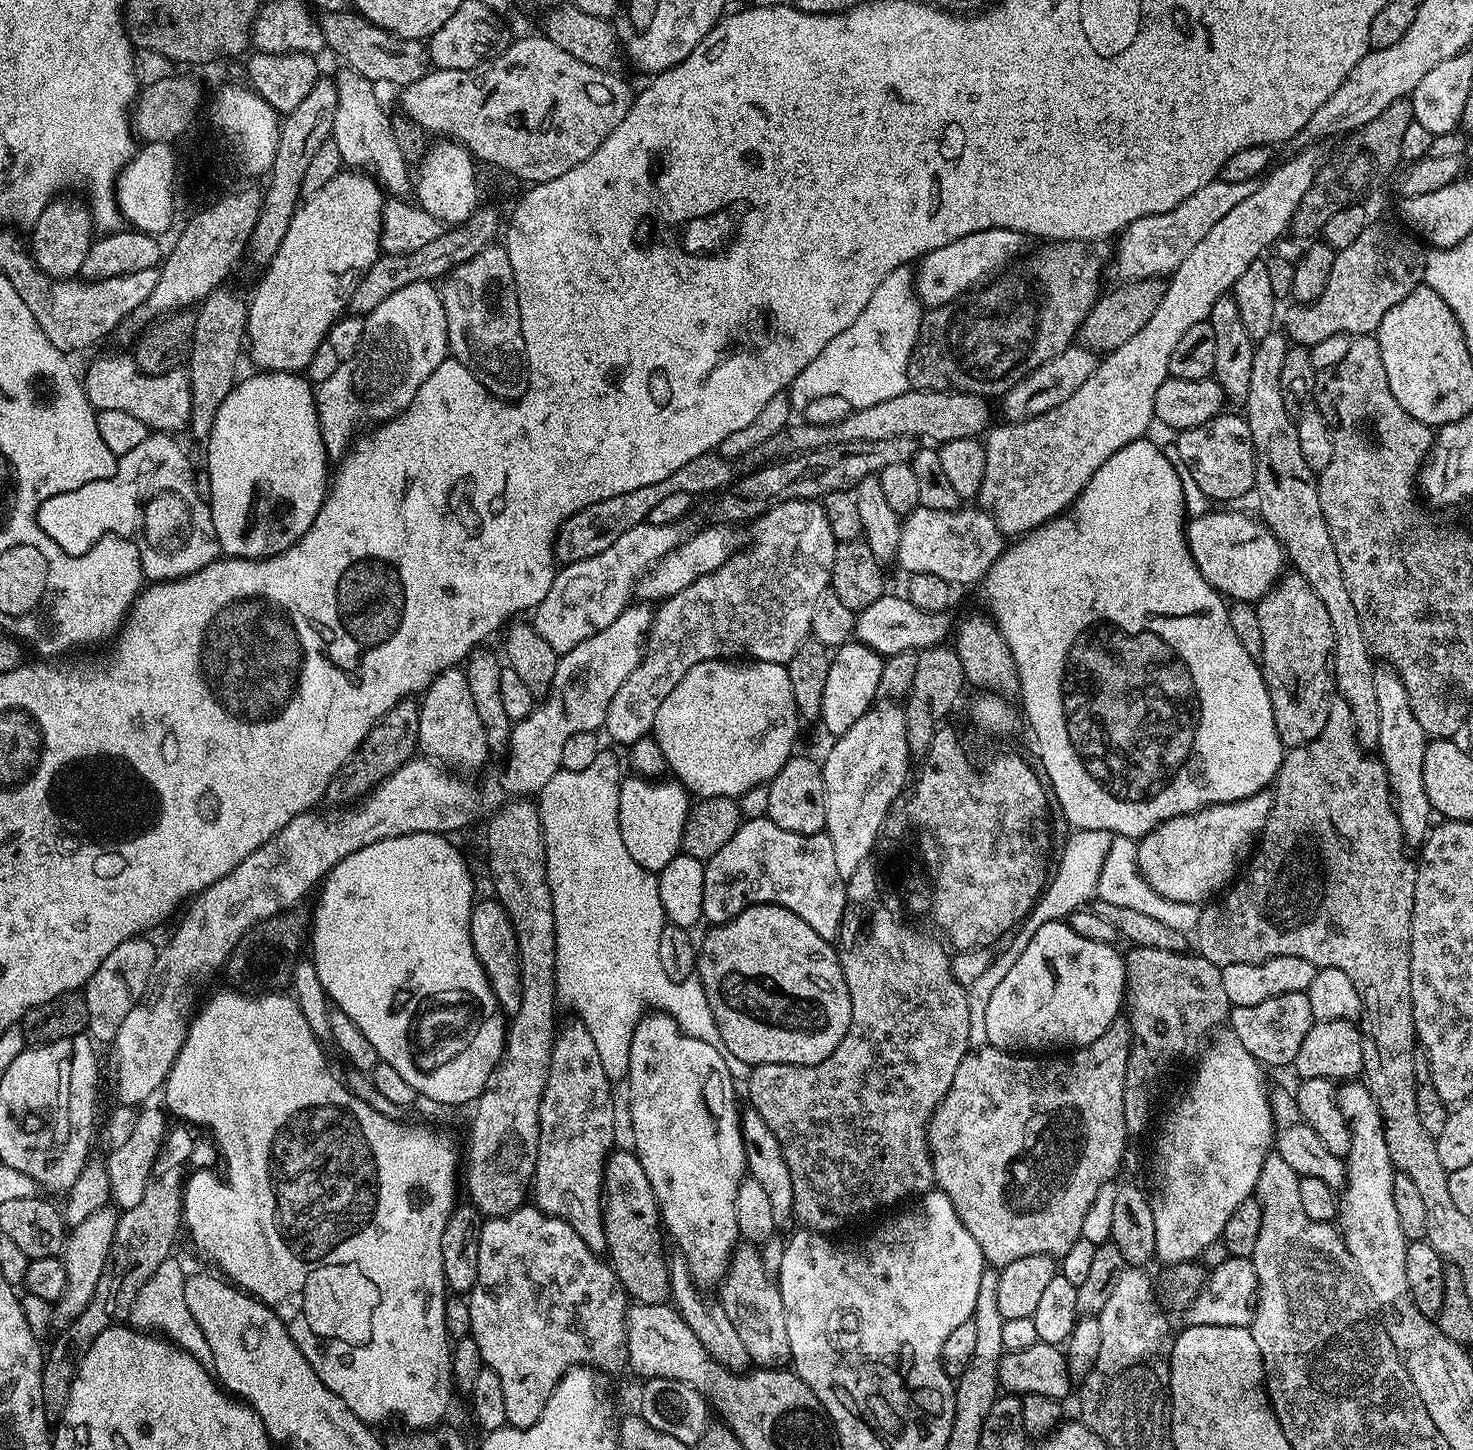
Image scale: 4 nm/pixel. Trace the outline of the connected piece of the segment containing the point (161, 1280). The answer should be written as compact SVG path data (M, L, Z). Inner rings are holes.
M169 1258L154 1270L154 1274L144 1284L135 1289L136 1301L132 1304L131 1327L137 1330L150 1330L167 1338L176 1348L187 1353L203 1366L211 1366L214 1362L214 1354L210 1354L210 1345L206 1343L206 1334L194 1322L194 1314L190 1314L190 1306L186 1304L186 1290L184 1281L186 1271L176 1258ZM169 1336L169 1337L166 1337Z

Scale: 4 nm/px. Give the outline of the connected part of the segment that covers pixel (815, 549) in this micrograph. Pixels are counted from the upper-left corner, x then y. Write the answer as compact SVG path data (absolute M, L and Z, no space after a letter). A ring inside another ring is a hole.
M815 499L811 500L785 500L777 503L775 506L769 507L769 511L764 516L764 522L760 528L760 549L752 552L749 556L745 554L737 554L728 560L723 567L714 570L710 574L706 574L702 578L698 578L698 582L694 582L690 586L686 586L686 590L682 590L678 594L669 596L659 605L658 611L654 616L654 627L650 633L650 649L645 653L644 659L641 660L638 667L618 688L613 700L609 704L608 713L605 716L603 727L608 728L608 732L620 744L631 746L638 742L643 736L649 735L656 727L656 715L658 714L658 706L662 706L662 702L666 702L666 696L680 682L682 678L686 678L686 674L694 666L698 666L707 660L727 660L733 658L747 658L749 661L770 662L771 664L787 665L790 658L794 658L794 654L798 650L798 646L809 637L812 630L812 619L814 618L814 606L818 603L818 598L822 593L829 591L830 581L832 579L832 567L834 566L834 550L837 546L836 536L832 532L832 522L823 507Z

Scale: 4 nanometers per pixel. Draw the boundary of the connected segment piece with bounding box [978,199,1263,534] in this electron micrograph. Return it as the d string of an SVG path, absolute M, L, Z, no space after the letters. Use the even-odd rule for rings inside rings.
M1243 199L1176 267L1176 271L1167 281L1162 302L1158 302L1146 326L1142 326L1142 330L1138 330L1138 334L1134 334L1130 342L1122 342L1122 346L1107 353L1097 363L1094 374L1090 374L1090 378L1086 378L1086 382L1082 382L1082 386L1078 386L1078 390L1074 390L1074 394L1070 394L1070 398L1066 398L1062 406L1054 406L1054 410L1046 410L1029 420L1003 423L1002 428L987 433L988 440L986 439L984 444L986 474L978 500L985 509L1000 515L1003 531L1028 534L1059 517L1059 512L1067 504L1069 507L1076 497L1087 489L1090 478L1100 469L1102 462L1110 458L1110 454L1118 454L1122 446L1141 439L1147 433L1144 431L1154 424L1154 394L1158 394L1158 386L1162 386L1162 382L1169 379L1168 363L1174 346L1178 346L1178 338L1182 338L1182 334L1186 334L1190 326L1207 321L1217 297L1225 295L1235 285L1236 280L1242 278L1246 266L1250 266L1250 262L1262 255L1263 252L1259 248L1244 252Z

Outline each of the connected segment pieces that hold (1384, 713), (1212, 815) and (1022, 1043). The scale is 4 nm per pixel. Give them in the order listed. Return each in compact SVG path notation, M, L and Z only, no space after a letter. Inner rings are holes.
M1377 671L1374 690L1378 690L1378 718L1380 719L1378 737L1380 736L1380 744L1384 750L1382 754L1396 795L1394 802L1398 807L1405 833L1409 837L1420 834L1422 836L1429 831L1428 815L1433 815L1434 812L1424 785L1424 759L1430 737L1418 722L1412 709L1408 689L1395 671Z
M1265 790L1249 800L1216 804L1201 812L1163 820L1155 830L1140 837L1135 861L1142 874L1166 898L1203 905L1215 897L1212 895L1216 891L1229 887L1232 867L1251 844L1253 847L1257 843L1268 821L1273 799L1273 793Z
M1059 920L1050 921L1046 924L1039 925L1035 929L1036 933L1028 940L1028 945L1020 952L1020 957L1013 962L1003 973L1002 983L994 986L994 994L990 994L990 1006L986 1006L986 1038L988 1044L994 1048L1003 1048L1011 1050L1013 1053L1020 1054L1027 1050L1029 1053L1039 1053L1039 1048L1068 1048L1075 1050L1085 1048L1094 1038L1102 1038L1106 1030L1121 1015L1120 1003L1126 1000L1126 960L1123 955L1116 953L1117 949L1110 944L1094 942L1090 938L1084 938L1072 928L1071 923L1061 922Z

